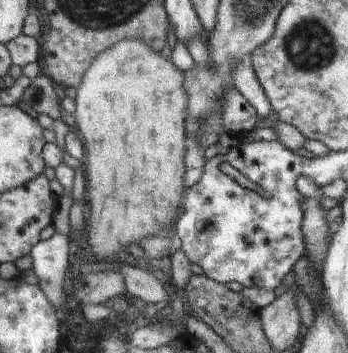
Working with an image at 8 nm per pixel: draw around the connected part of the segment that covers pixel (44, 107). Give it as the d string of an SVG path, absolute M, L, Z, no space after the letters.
M43 72L25 88L20 100L25 101L33 111L39 114L45 113L54 120L60 117L61 106L55 94L53 81Z

